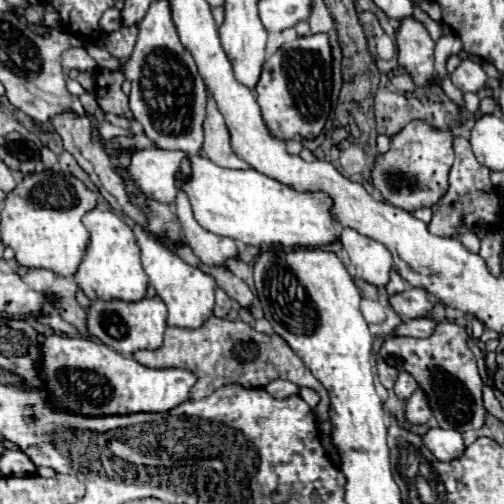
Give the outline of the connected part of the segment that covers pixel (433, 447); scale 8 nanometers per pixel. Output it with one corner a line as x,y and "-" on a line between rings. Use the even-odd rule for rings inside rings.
429,428
427,434
423,434
425,446
433,452
433,456
441,462
455,460
465,452
463,438
457,430
443,430
443,428

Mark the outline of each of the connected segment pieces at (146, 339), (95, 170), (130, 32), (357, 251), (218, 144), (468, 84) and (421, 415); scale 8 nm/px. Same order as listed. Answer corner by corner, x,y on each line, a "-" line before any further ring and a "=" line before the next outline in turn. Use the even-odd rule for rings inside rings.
159,296
143,298
139,302
95,300
89,308
87,328
95,338
99,338
109,348
121,354
133,354
137,350
157,350
163,344
163,332
167,328
165,318
167,318
167,306
=
67,112
67,114
59,114
59,116
55,116
51,122
53,122
53,128
57,130
57,134
59,134
61,140
63,140
63,148
75,156
75,160
79,162
79,166
91,176
93,184
97,186
97,190
101,192
101,196
111,204
111,208
113,208
115,212
119,212
119,214
127,214
127,216
131,216
135,222
139,222
139,224
145,228
145,224
147,224
145,214
143,214
137,206
133,206
133,204
129,202
127,190
125,190
125,186
123,186
123,180
113,172
111,162
109,162
109,158
105,156
105,150
103,150
105,140
99,140
99,142
93,140
89,118
81,118
81,116
75,116
75,114
=
137,25
122,26
118,31
107,34
107,50
119,58
119,60
125,60
131,56
133,52
133,46
135,46
135,40
137,40
138,28
=
343,228
341,244
347,250
349,260
355,266
355,276
359,280
365,280
373,286
385,286
389,282
393,258
383,244
361,236
353,228
=
209,100
207,104
207,120
203,124
205,128
205,142
203,142
203,154
223,168
247,168
249,164
239,160
229,144
229,130
225,126
223,116
217,110
217,104
=
463,60
459,68
451,74
451,80
461,92
479,92
487,82
487,74
481,64
473,60
=
415,390
413,396
405,402
405,418
411,424
431,424
433,414
431,408
427,404
427,398
423,394
423,390

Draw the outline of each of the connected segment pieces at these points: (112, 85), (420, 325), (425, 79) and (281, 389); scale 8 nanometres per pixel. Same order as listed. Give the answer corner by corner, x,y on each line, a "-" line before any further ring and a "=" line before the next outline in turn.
97,70
97,102
103,108
103,112
113,112
125,118
133,118
131,110
127,106
127,96
121,92
123,74
121,72
109,72
109,70
=
413,318
413,320
407,320
407,322
401,322
393,334
397,336
415,336
415,338
427,338
433,328
435,328
437,322
433,322
431,318
=
413,16
401,20
401,28
397,32
399,46
399,64
409,72
415,84
433,84
437,80
433,68
433,48
429,32
421,22
=
273,380
265,390
275,398
287,398
287,396
299,394
299,388
289,380

